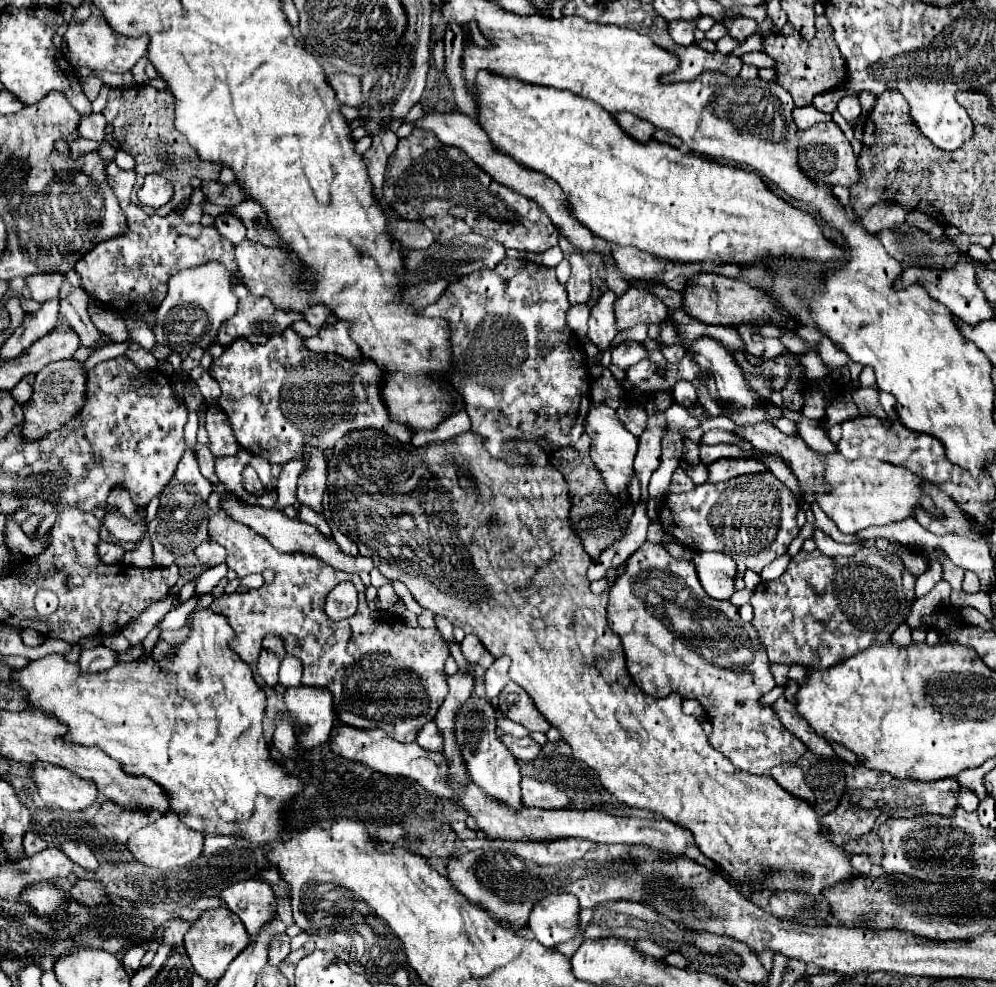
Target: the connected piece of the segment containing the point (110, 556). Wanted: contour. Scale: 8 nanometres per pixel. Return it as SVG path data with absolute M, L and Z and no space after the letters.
M99 543L99 557L103 563L121 563L123 561L123 555L127 551L123 549L121 543L115 543L115 545L109 545L109 543Z

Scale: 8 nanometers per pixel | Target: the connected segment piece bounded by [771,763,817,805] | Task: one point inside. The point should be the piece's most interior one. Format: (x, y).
(790, 777)

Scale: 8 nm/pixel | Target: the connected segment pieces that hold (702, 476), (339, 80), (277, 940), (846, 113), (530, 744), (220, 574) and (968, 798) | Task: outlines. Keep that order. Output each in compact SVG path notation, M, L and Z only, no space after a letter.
M685 465L685 471L687 471L687 475L689 475L697 485L705 483L705 481L707 481L707 475L709 475L709 469L707 469L705 465Z
M333 73L327 75L327 81L337 93L337 101L341 105L351 105L351 107L361 105L361 81L357 77L345 73Z
M287 933L271 937L271 943L269 943L269 965L279 965L291 953L290 942L291 938Z
M843 97L839 101L839 113L849 121L849 119L857 119L861 115L861 107L859 107L859 99L857 97Z
M509 735L501 737L501 741L509 747L509 751L521 759L521 761L535 761L541 755L541 745L537 745L531 737L523 737L523 739L513 739Z
M217 565L217 567L209 567L195 583L195 597L201 597L201 595L207 595L211 593L211 589L225 577L227 573L227 565Z
M961 787L957 791L957 803L959 807L963 807L965 811L977 811L977 805L979 805L979 799L973 791L969 791L967 787Z

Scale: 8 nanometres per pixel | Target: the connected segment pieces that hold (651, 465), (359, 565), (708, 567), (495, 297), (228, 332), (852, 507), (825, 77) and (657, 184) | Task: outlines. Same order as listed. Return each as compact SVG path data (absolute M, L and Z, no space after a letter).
M664 413L649 417L646 431L638 438L638 449L634 460L634 470L641 481L641 497L648 498L648 485L652 472L659 466L661 457L661 439L665 433Z
M225 491L219 507L229 517L233 517L233 521L239 521L239 523L251 527L253 531L257 531L259 535L263 535L281 553L307 553L307 555L315 555L321 561L329 563L331 567L341 569L341 571L347 571L347 573L361 573L361 571L367 571L369 573L373 569L373 561L369 557L363 557L363 555L357 555L357 557L343 555L343 551L339 549L339 545L333 539L331 541L325 539L313 525L303 523L303 521L289 519L285 513L281 513L277 509L265 509L265 507L259 507L259 505L247 505L243 499L237 499L237 495L231 493L231 491Z
M695 553L693 555L699 581L705 593L713 599L729 599L735 593L735 561L725 553Z
M505 259L495 269L481 269L481 271L473 271L467 277L461 277L459 281L451 283L449 289L445 289L445 293L435 301L435 305L427 305L425 309L419 311L421 317L443 317L445 321L449 321L449 325L451 325L451 351L453 351L453 361L451 361L451 369L449 369L451 385L465 399L465 405L467 405L465 411L473 423L471 431L485 437L485 447L491 453L491 457L503 459L507 465L525 465L527 463L525 455L513 451L515 447L511 441L515 441L515 439L531 439L531 441L547 439L551 443L551 447L547 447L545 451L551 453L561 447L573 445L583 433L583 421L589 411L589 375L587 375L587 367L585 367L585 353L581 351L577 337L569 329L569 325L565 321L565 313L567 313L567 293L565 293L565 285L561 285L557 281L555 269L545 267L545 265L535 265L531 261L521 261L521 259Z
M245 285L237 287L239 295L239 309L225 325L219 329L219 337L215 337L215 343L229 345L237 337L247 337L253 345L263 345L269 341L269 337L283 333L289 325L303 319L297 311L287 309L275 309L269 297L257 297L253 295Z
M755 423L743 425L735 431L739 439L749 441L755 449L767 453L779 453L789 461L791 471L799 479L801 499L807 503L819 503L823 513L837 523L843 533L857 533L871 525L887 525L893 521L903 521L915 515L915 509L925 509L933 517L941 517L939 509L933 505L929 493L925 493L921 479L909 469L901 469L897 465L889 465L883 461L847 461L839 453L823 455L807 447L801 437L785 435L771 423Z
M817 15L815 25L817 35L813 37L813 41L805 41L805 37L801 37L797 29L789 25L781 29L779 37L771 33L763 35L763 53L775 59L775 83L779 83L785 91L791 93L795 107L811 105L817 93L825 93L825 89L833 89L833 85L841 85L841 81L845 81L845 57L841 57L841 51L837 49L837 43L831 33L833 29L827 23L827 17Z
M479 73L477 75L477 81L475 81L475 89L473 89L473 99L477 101L479 105L479 125L487 131L489 139L493 141L493 145L501 151L501 153L507 153L511 155L515 161L519 161L521 165L533 169L533 171L539 171L539 173L545 173L547 177L555 179L561 189L567 193L569 197L569 207L571 207L571 213L583 223L587 225L597 237L605 239L607 243L613 243L613 245L633 245L641 251L647 251L659 259L665 259L665 261L679 261L679 263L715 263L715 265L721 265L721 263L737 263L737 265L747 265L747 263L753 263L757 259L763 259L763 257L785 257L785 259L811 259L811 261L837 261L837 259L843 259L845 255L845 249L833 241L829 241L821 227L817 225L813 213L809 211L803 211L803 209L797 209L793 207L791 203L787 203L785 199L781 199L779 195L775 195L765 183L763 179L757 175L757 173L749 173L745 169L737 169L737 167L731 167L731 165L719 165L715 163L713 159L709 157L703 157L703 155L697 155L697 153L683 153L671 145L665 145L665 143L659 143L655 139L651 139L649 143L637 143L635 139L631 139L627 133L623 133L623 129L617 125L617 121L613 119L611 113L607 113L605 109L601 109L597 103L593 101L587 101L587 99L581 99L577 95L573 95L571 91L559 91L559 89L549 89L549 87L539 87L539 85L529 85L529 83L523 83L523 81L517 81L517 79L505 79L505 77L497 77L493 73Z

